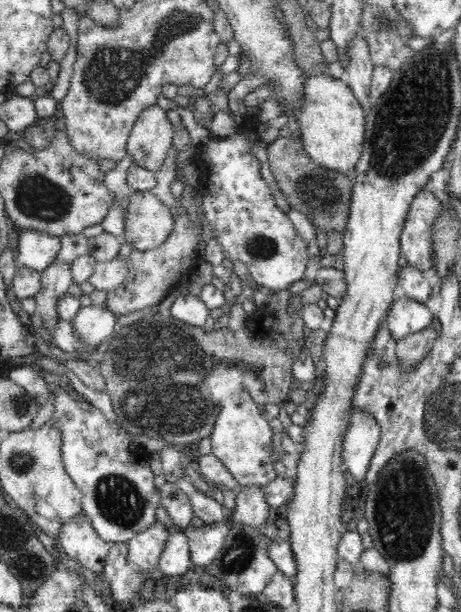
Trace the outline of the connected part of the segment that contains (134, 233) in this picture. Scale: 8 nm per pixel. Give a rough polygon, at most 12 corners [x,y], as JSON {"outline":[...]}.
{"outline":[[133,190],[124,236],[134,250],[164,243],[174,216],[150,191]]}

